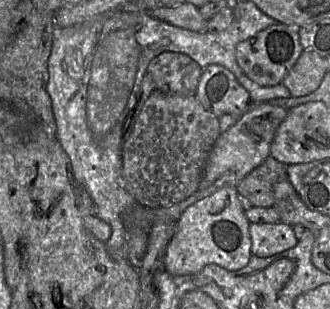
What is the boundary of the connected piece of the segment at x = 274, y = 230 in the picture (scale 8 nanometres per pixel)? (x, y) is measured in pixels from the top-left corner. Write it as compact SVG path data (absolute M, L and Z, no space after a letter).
M284 222L250 223L251 253L270 257L295 247L299 240L293 227Z

